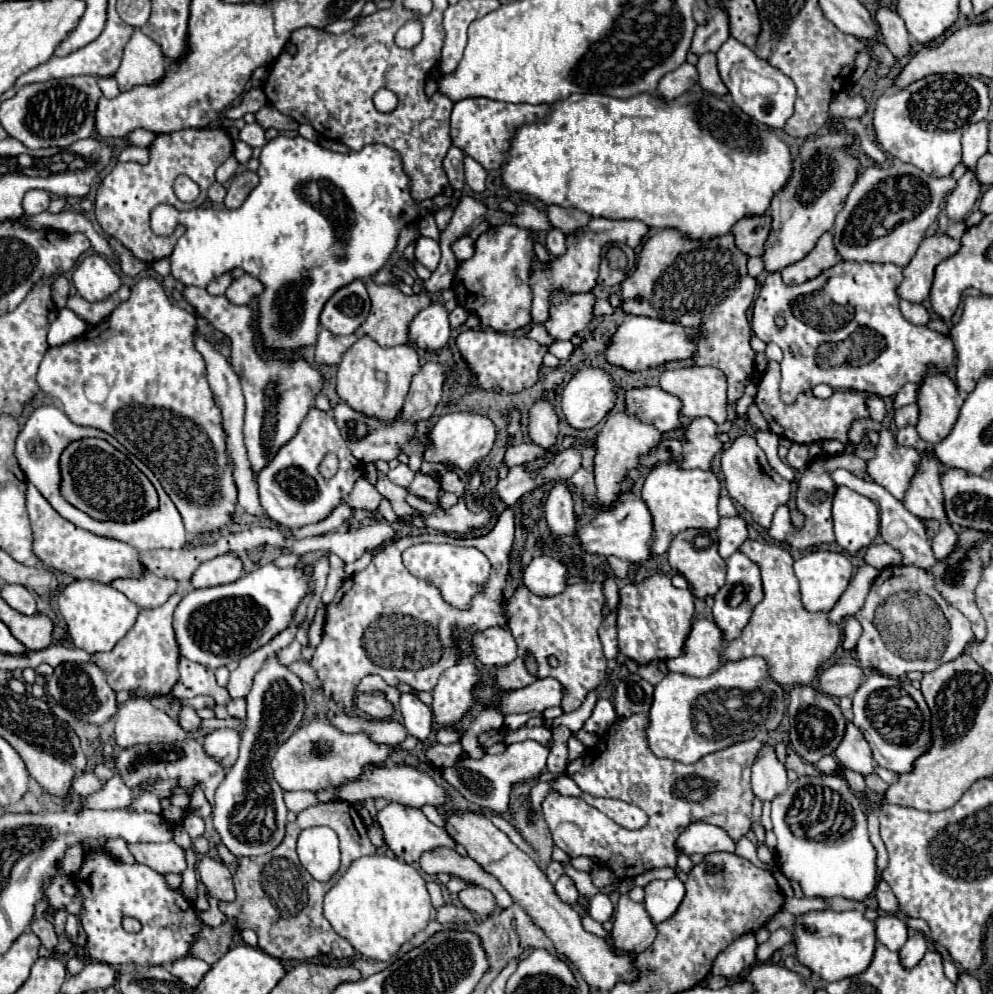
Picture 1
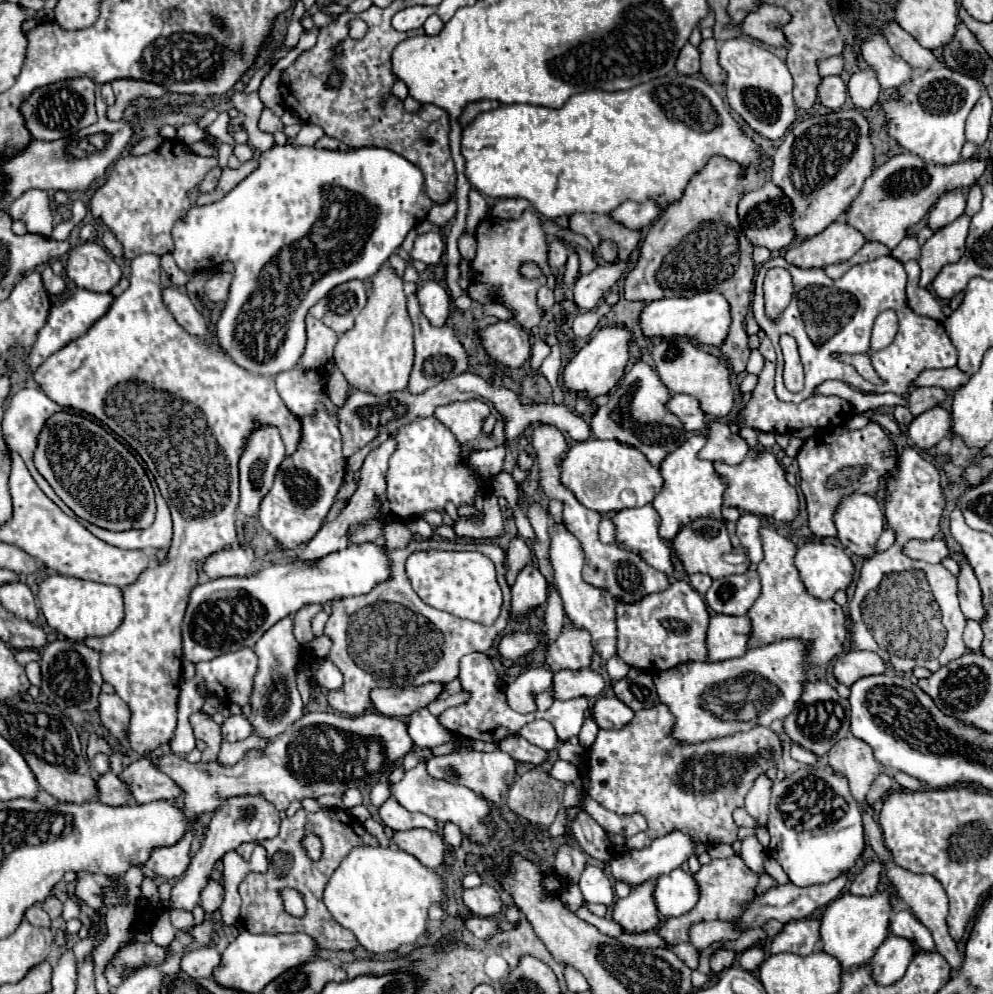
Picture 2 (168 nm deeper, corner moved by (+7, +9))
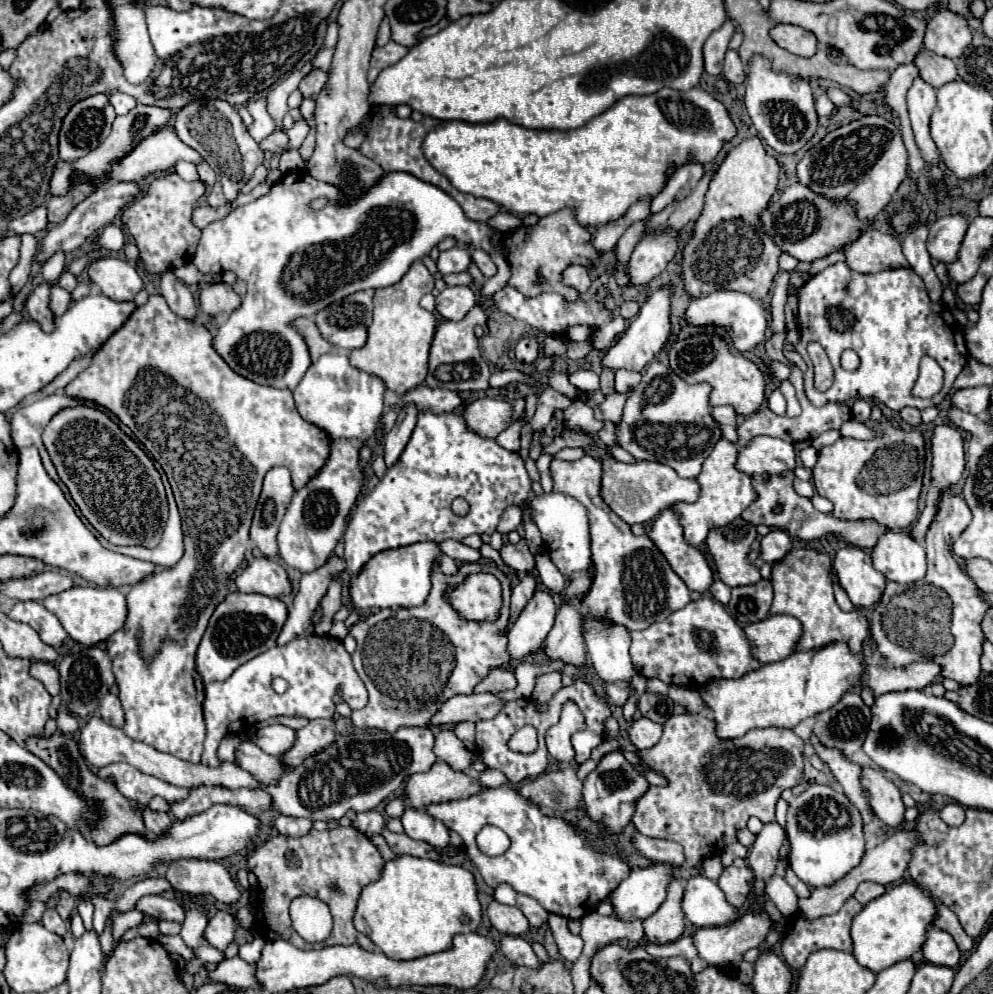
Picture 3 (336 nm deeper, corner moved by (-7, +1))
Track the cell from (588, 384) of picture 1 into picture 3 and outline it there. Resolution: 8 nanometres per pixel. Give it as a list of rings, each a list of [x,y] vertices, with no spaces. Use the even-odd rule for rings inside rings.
[[[658,290],[646,300],[646,304],[640,308],[638,316],[626,328],[626,332],[620,338],[616,338],[616,342],[604,352],[602,366],[612,372],[618,372],[622,368],[642,372],[646,368],[646,364],[652,362],[654,356],[660,352],[660,348],[666,344],[668,334],[670,334],[670,292]]]

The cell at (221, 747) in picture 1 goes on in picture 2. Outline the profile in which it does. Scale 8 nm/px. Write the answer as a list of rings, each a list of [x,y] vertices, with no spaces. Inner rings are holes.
[[[230,716],[222,724],[222,734],[224,734],[224,740],[228,742],[244,740],[252,736],[252,732],[254,732],[254,726],[250,726],[250,720],[246,716]]]

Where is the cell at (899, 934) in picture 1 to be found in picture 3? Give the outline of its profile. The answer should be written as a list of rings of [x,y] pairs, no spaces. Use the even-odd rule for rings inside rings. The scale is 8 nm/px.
[[[928,928],[926,940],[922,944],[924,960],[930,964],[942,964],[942,966],[956,966],[960,962],[960,950],[952,936],[938,928]]]

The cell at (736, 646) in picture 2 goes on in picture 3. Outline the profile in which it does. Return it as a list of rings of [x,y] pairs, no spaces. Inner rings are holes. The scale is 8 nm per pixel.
[[[780,614],[744,626],[744,634],[750,642],[752,656],[766,664],[778,662],[794,652],[794,644],[802,634],[802,626],[796,618]]]

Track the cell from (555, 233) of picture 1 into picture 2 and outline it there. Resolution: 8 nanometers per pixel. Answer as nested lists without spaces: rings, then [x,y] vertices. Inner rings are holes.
[[[560,240],[550,242],[550,250],[548,250],[548,262],[550,262],[550,266],[552,266],[554,270],[564,268],[564,264],[566,264],[566,256],[568,256],[568,250],[566,250],[566,246],[564,246]]]

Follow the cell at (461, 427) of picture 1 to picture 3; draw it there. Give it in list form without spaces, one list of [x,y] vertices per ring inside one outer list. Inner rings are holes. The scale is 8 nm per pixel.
[[[480,398],[472,404],[466,404],[462,410],[468,430],[482,438],[496,438],[502,430],[506,430],[510,426],[510,414],[510,404],[496,398]]]

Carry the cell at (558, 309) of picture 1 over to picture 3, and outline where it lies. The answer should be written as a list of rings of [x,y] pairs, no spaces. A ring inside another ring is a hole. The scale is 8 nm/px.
[[[664,232],[642,238],[628,262],[630,286],[642,286],[648,284],[652,278],[656,278],[674,258],[678,242],[680,238],[676,232]]]

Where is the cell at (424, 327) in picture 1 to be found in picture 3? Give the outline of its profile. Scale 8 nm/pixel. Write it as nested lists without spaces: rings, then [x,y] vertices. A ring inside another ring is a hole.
[[[448,286],[436,296],[436,312],[446,320],[462,320],[476,306],[476,294],[470,286]]]

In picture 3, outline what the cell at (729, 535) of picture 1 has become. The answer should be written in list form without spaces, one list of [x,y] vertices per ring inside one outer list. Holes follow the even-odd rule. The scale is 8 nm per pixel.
[[[770,530],[760,540],[760,558],[766,564],[774,564],[776,560],[784,558],[790,546],[792,546],[792,540],[784,530]]]

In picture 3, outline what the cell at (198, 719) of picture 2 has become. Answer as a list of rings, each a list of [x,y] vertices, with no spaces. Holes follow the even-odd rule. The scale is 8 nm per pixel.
[[[244,740],[238,748],[236,748],[236,764],[244,770],[248,770],[250,774],[254,774],[256,780],[264,782],[264,784],[274,784],[278,782],[280,774],[286,770],[280,762],[278,756],[270,756],[264,754],[254,742]]]

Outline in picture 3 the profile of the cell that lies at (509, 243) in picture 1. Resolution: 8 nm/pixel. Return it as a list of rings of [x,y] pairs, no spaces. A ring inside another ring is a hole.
[[[568,208],[540,218],[536,226],[520,226],[512,232],[506,232],[502,240],[502,248],[506,254],[506,262],[514,262],[510,264],[510,270],[512,270],[512,276],[508,280],[510,286],[518,288],[524,296],[530,296],[530,298],[540,296],[542,292],[554,292],[564,296],[566,302],[576,300],[578,292],[562,282],[564,268],[568,264],[588,266],[598,258],[590,242],[590,232],[574,220],[574,212]],[[538,268],[542,270],[542,276],[546,276],[548,286],[538,286],[538,278],[536,278]]]

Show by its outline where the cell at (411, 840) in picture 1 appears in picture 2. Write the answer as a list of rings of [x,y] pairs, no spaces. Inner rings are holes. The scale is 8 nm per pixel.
[[[388,798],[382,806],[380,806],[380,818],[382,822],[392,828],[392,830],[412,830],[412,828],[428,828],[428,830],[436,830],[438,822],[426,814],[416,814],[416,812],[408,812],[404,806],[400,806],[394,798]]]

